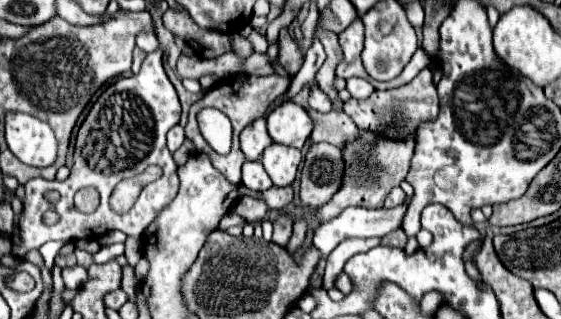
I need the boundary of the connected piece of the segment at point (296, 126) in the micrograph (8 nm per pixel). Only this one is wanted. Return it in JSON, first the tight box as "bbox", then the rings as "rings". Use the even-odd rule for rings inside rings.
{"bbox":[268,101,312,149],"rings":[[[286,101],[268,115],[268,133],[274,143],[302,149],[312,133],[312,119],[304,107]]]}

